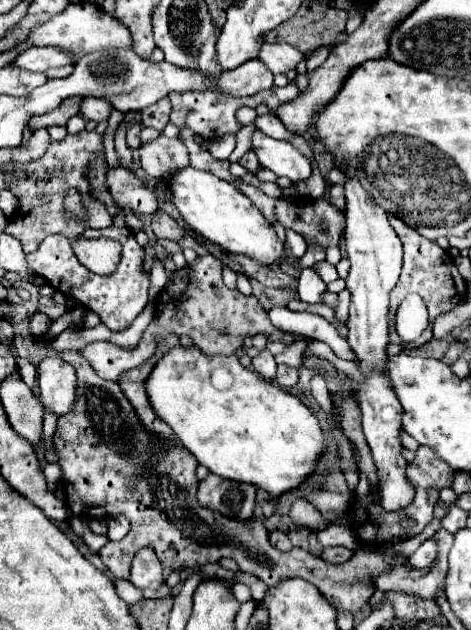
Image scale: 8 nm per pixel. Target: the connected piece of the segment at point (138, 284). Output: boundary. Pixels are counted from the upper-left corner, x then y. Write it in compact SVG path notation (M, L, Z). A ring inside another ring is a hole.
M86 227L82 237L112 237L116 241L122 243L122 261L116 269L116 273L104 277L104 275L96 275L92 271L88 271L84 265L80 265L80 261L76 259L74 251L72 251L72 243L56 233L50 235L42 241L42 245L38 247L38 251L28 253L26 261L32 269L32 273L36 273L38 277L46 279L56 291L64 293L64 295L72 295L76 301L80 301L86 309L94 311L102 323L112 329L112 331L122 331L126 329L146 307L148 303L148 277L140 271L142 263L144 263L144 247L140 247L134 239L134 233L128 227L106 227L106 229L90 229Z

